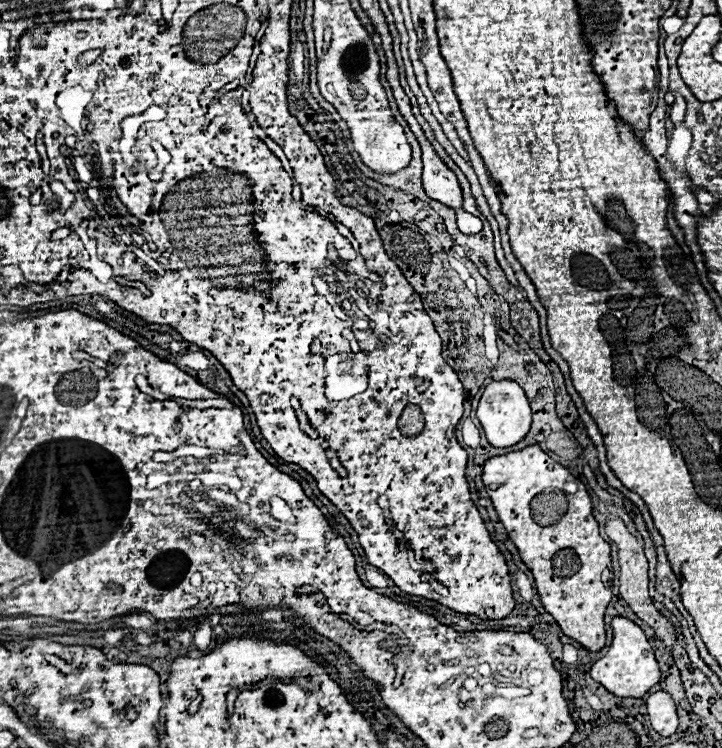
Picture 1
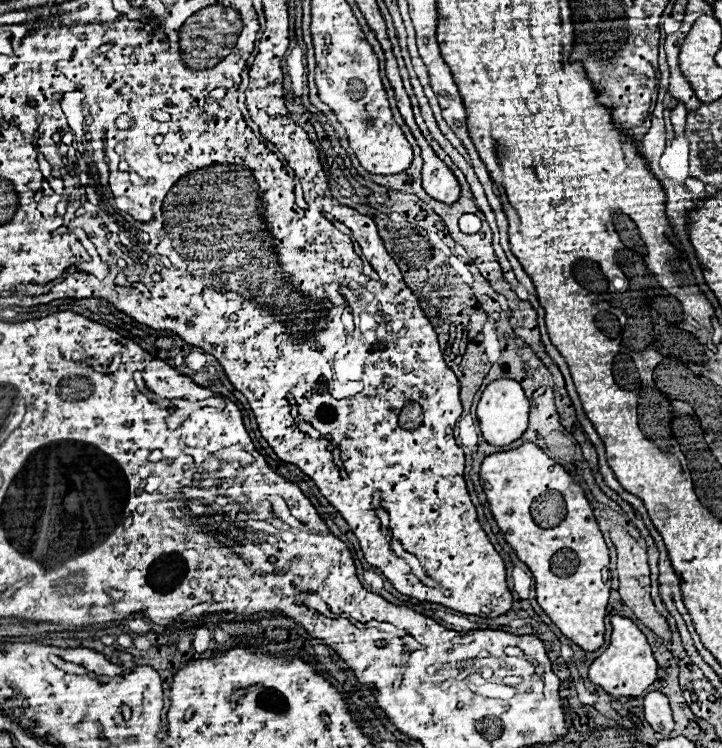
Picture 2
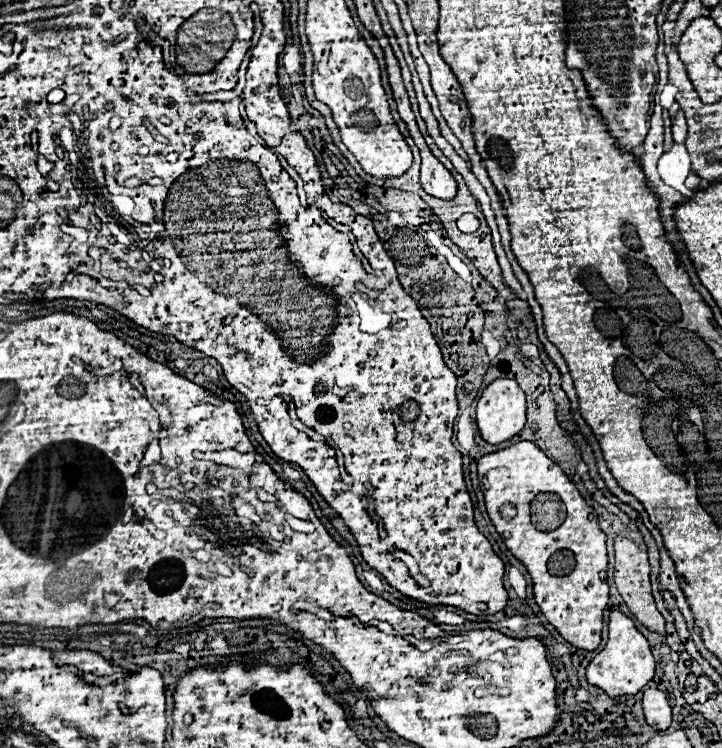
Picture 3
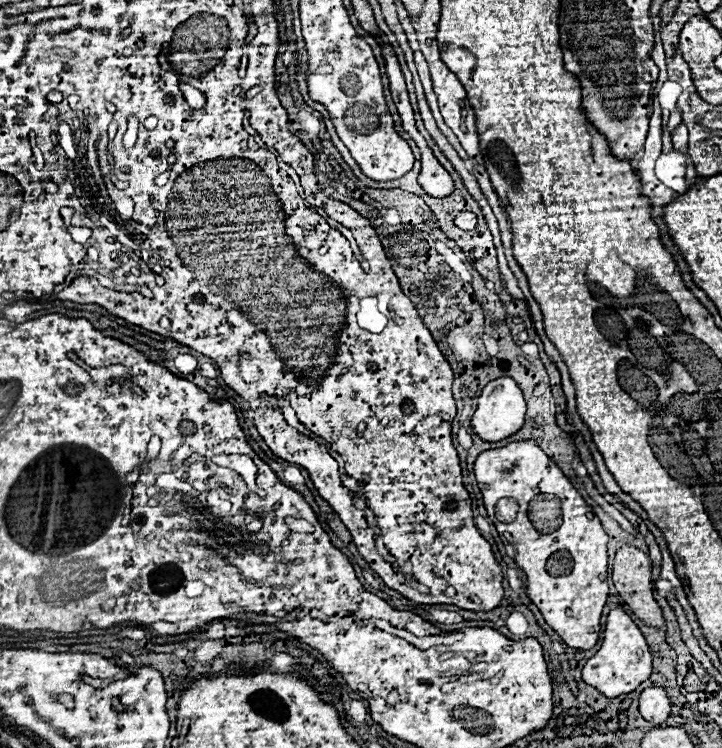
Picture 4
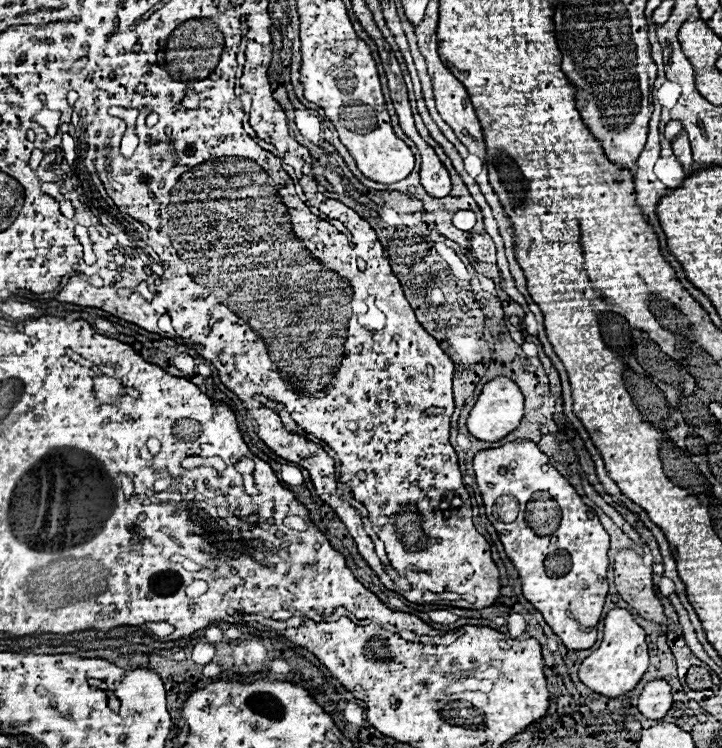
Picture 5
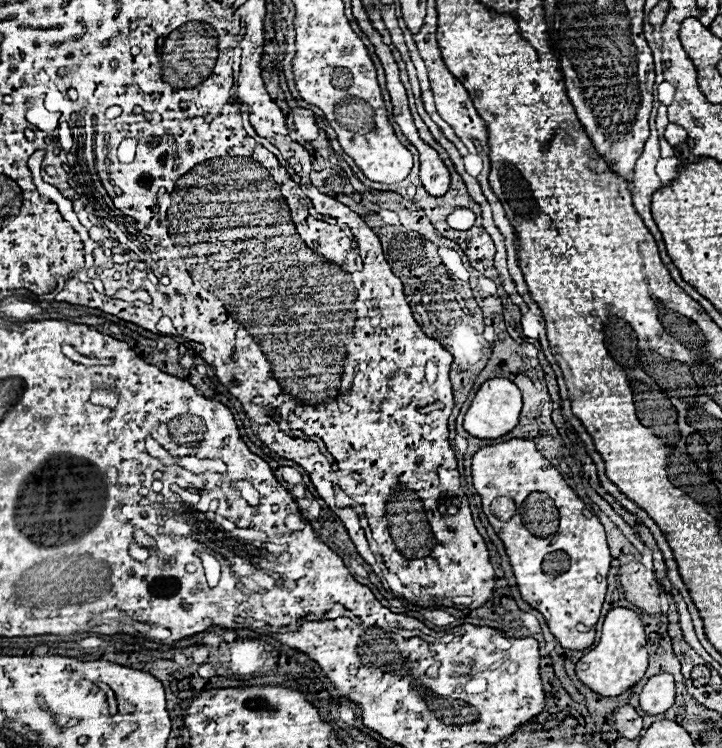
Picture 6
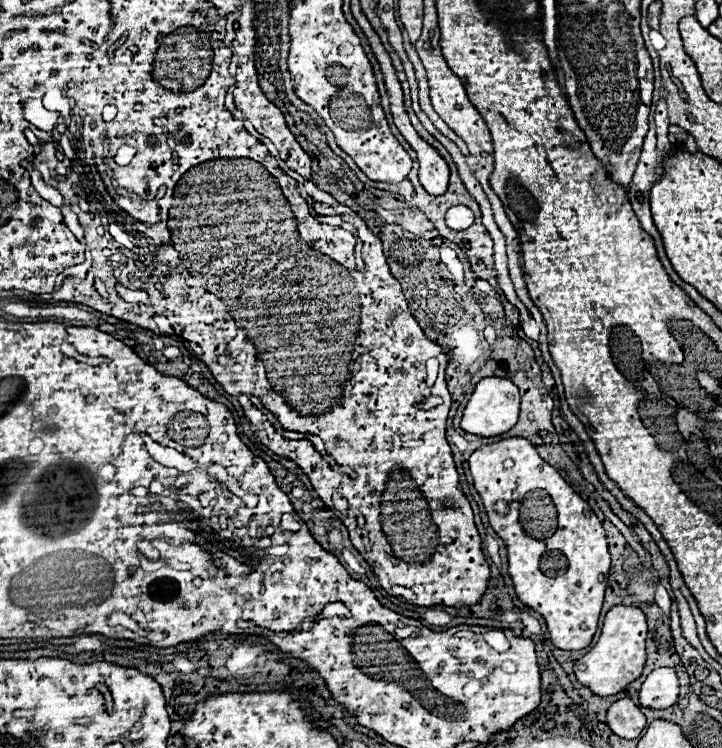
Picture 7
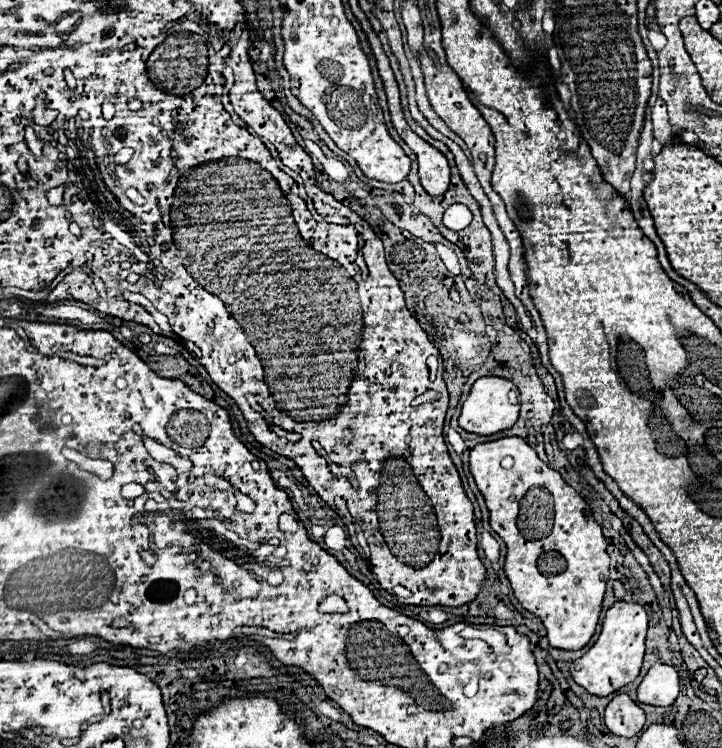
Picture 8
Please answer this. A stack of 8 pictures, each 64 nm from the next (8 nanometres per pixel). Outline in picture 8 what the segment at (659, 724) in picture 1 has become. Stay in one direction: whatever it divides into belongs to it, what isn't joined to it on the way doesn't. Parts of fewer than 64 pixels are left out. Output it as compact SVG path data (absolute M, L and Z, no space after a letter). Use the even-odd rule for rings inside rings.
M652 664L640 682L636 694L638 702L650 706L670 706L680 692L680 678L670 664Z

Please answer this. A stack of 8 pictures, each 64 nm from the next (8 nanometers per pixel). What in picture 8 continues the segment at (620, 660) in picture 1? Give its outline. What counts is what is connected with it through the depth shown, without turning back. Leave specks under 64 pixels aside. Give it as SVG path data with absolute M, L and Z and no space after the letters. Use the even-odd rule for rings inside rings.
M616 602L606 610L602 630L594 646L578 660L572 662L570 674L576 684L586 688L594 696L608 696L618 688L630 684L638 674L644 658L644 638L646 638L648 614L636 602Z

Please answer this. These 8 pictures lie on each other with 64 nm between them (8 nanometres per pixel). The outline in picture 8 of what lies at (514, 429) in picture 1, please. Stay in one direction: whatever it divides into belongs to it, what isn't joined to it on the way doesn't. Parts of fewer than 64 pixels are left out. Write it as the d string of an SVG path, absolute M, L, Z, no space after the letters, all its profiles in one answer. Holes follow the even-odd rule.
M482 376L478 378L472 388L468 398L462 402L462 414L458 418L458 424L472 434L480 434L480 436L490 436L496 434L500 430L508 430L516 420L518 420L518 412L520 412L520 404L512 404L510 394L518 394L518 388L504 378L498 376Z

